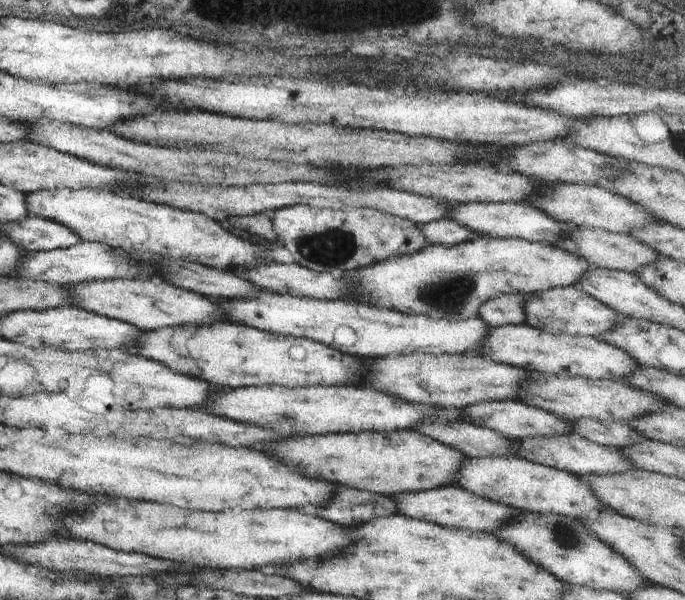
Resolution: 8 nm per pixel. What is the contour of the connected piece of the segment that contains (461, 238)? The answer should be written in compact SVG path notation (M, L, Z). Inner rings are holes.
M438 220L420 225L420 232L424 234L427 245L439 245L444 247L458 246L462 242L480 238L482 234L468 230L466 226L454 222L454 220Z

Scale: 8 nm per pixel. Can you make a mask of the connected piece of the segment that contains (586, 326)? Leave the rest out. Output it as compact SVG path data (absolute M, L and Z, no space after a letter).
M570 286L567 288L554 288L537 292L530 296L526 296L524 302L524 320L527 326L532 326L551 334L568 334L579 335L582 337L594 337L597 339L602 338L604 332L612 330L616 324L622 322L624 316L616 310L612 310L589 296L584 290L579 289L577 286Z

